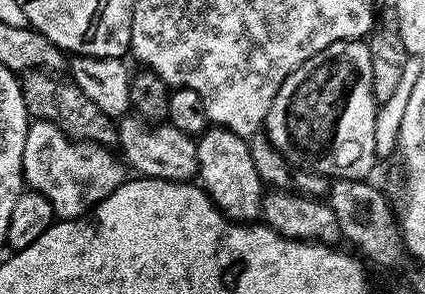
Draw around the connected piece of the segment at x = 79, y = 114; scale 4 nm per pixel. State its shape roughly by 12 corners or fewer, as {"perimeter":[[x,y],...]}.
{"perimeter":[[48,70],[20,79],[30,115],[74,142],[117,142],[108,118],[73,81]]}

